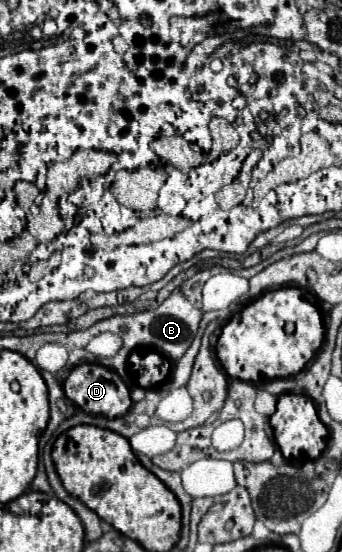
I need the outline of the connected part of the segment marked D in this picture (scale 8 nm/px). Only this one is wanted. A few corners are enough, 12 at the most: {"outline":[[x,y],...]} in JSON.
{"outline":[[78,364],[64,394],[84,412],[124,416],[130,390],[114,370]]}

